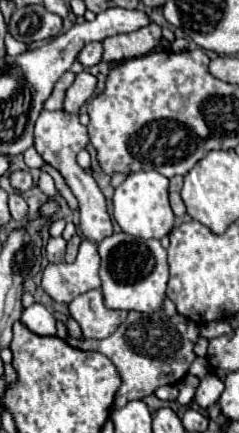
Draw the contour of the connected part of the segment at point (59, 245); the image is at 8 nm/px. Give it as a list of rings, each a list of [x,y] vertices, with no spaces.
[[[50,238],[46,244],[46,258],[48,262],[62,262],[66,252],[66,240],[64,238]]]

